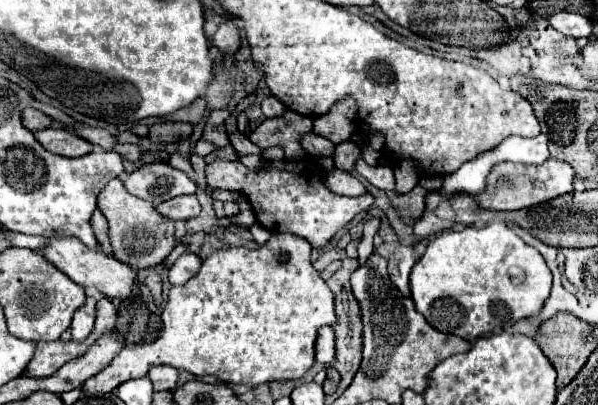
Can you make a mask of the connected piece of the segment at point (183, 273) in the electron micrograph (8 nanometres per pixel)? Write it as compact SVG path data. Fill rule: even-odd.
M185 252L171 266L171 270L169 270L169 282L173 286L181 286L187 280L191 280L193 276L197 276L199 268L201 268L201 258L197 254L193 254L193 252Z

